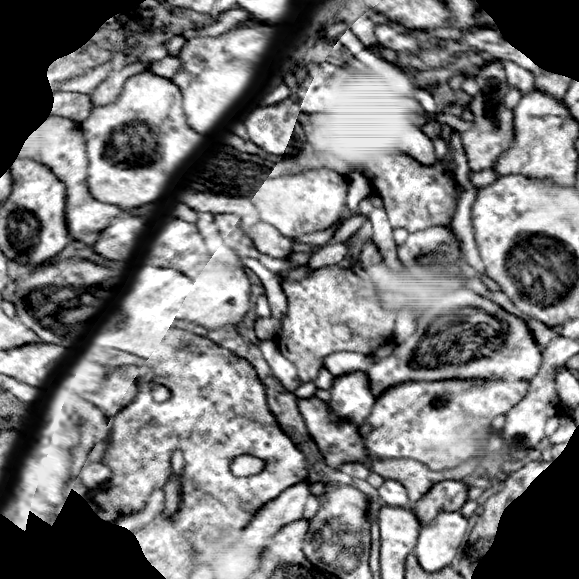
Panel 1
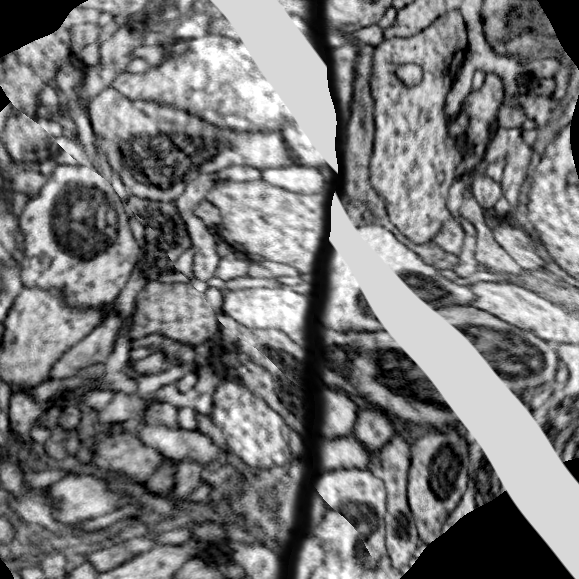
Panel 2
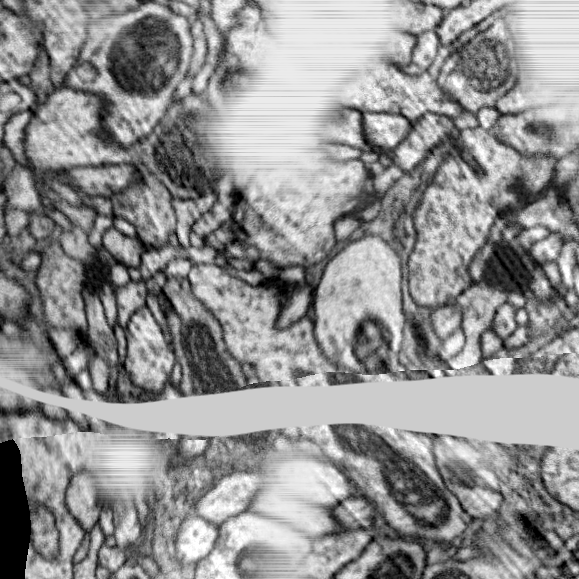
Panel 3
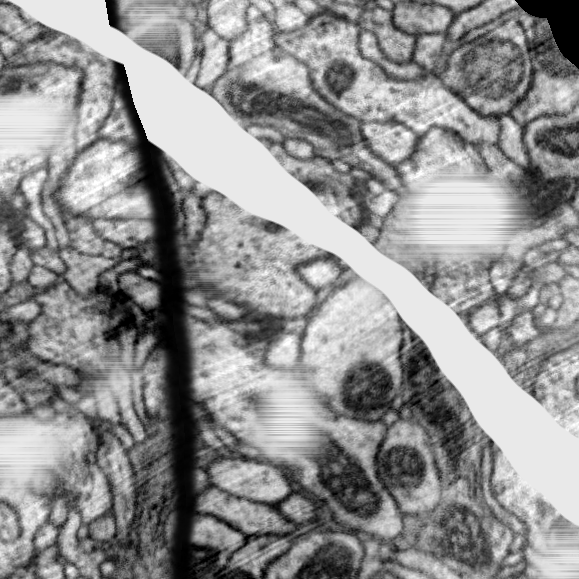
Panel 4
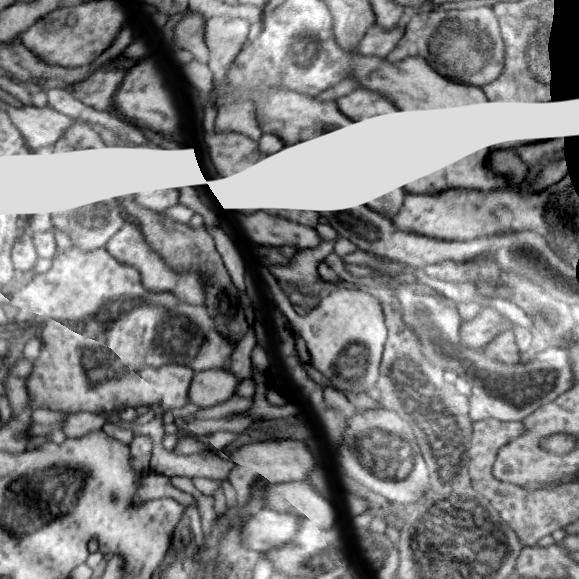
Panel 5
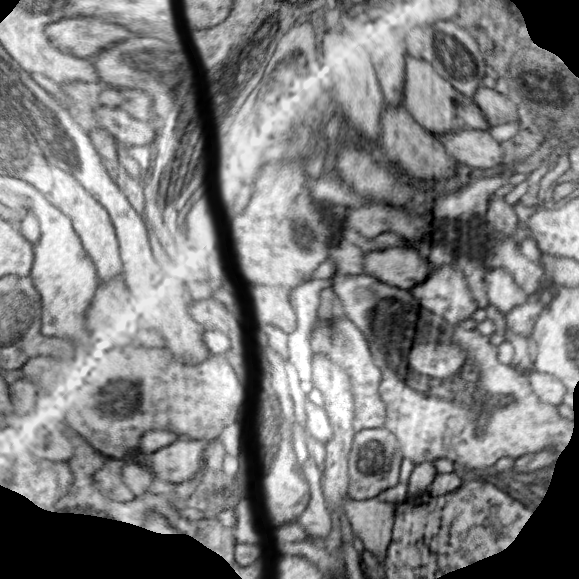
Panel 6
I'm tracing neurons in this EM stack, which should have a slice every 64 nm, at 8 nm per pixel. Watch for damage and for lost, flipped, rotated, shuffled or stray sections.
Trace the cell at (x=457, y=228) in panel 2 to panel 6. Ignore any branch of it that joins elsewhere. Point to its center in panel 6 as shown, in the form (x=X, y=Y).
(x=129, y=131)

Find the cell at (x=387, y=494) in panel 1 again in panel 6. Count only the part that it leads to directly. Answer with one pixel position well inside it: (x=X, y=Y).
(x=21, y=392)

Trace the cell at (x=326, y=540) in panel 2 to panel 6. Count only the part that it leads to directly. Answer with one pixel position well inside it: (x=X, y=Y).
(x=431, y=99)

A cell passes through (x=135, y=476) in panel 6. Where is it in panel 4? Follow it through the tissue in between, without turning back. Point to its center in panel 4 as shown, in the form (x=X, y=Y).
(x=308, y=6)

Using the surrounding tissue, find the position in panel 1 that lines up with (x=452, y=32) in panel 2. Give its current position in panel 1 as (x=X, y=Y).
(x=208, y=522)

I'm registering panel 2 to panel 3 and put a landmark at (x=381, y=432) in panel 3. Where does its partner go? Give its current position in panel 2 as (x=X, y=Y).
(x=357, y=337)

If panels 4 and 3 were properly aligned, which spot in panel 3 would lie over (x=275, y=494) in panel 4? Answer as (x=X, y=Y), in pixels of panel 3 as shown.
(x=343, y=497)

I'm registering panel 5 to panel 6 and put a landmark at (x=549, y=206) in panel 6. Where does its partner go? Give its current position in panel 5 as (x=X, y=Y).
(x=185, y=527)

